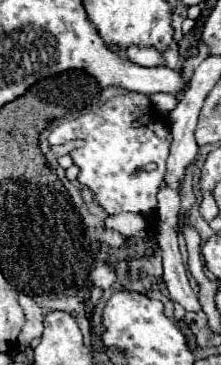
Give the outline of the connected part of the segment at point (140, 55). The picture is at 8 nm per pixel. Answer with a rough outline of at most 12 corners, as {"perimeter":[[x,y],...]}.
{"perimeter":[[129,47],[125,55],[137,65],[165,65],[163,55],[155,47]]}

